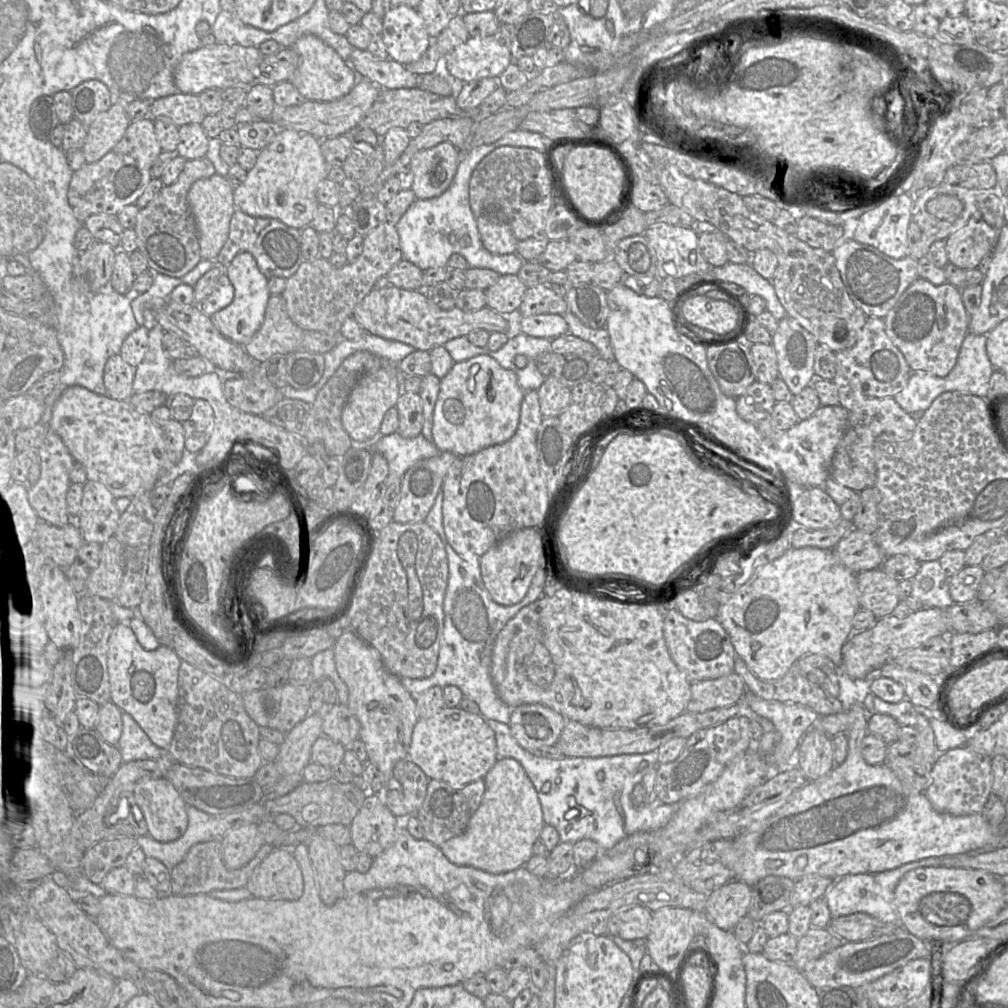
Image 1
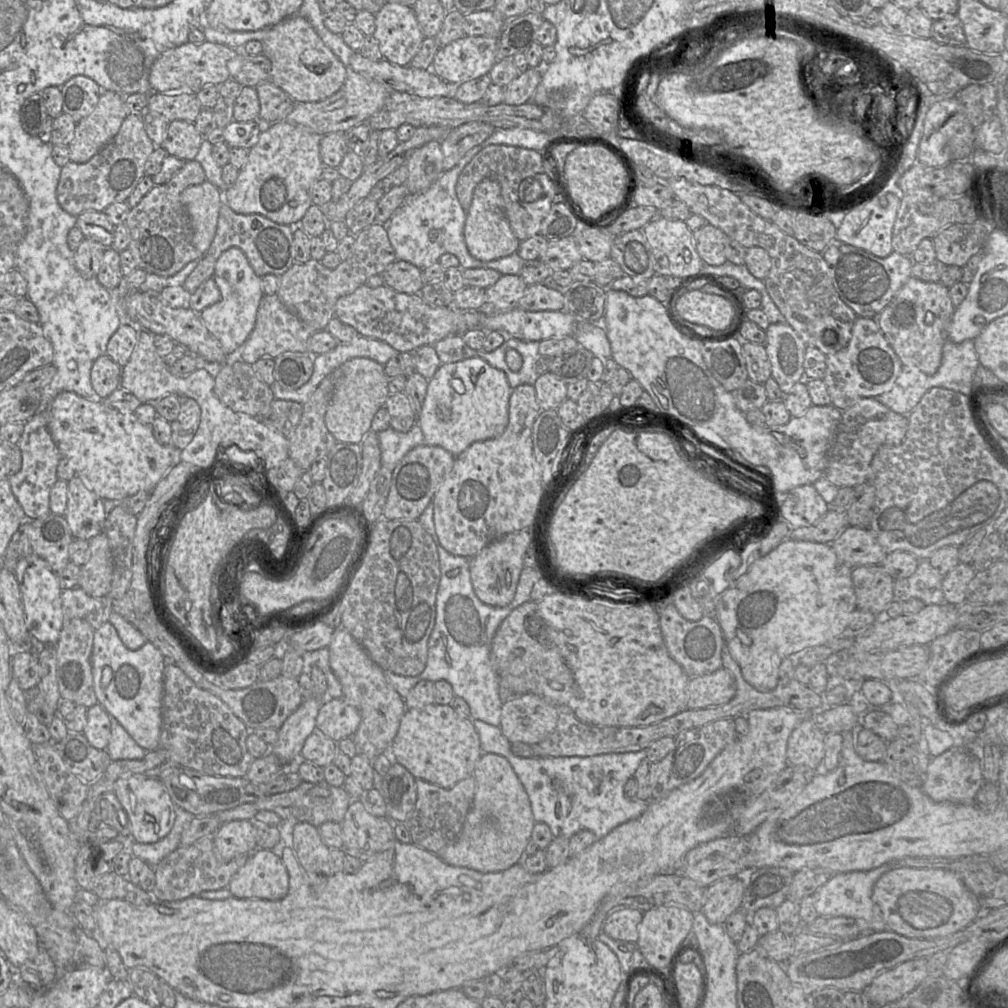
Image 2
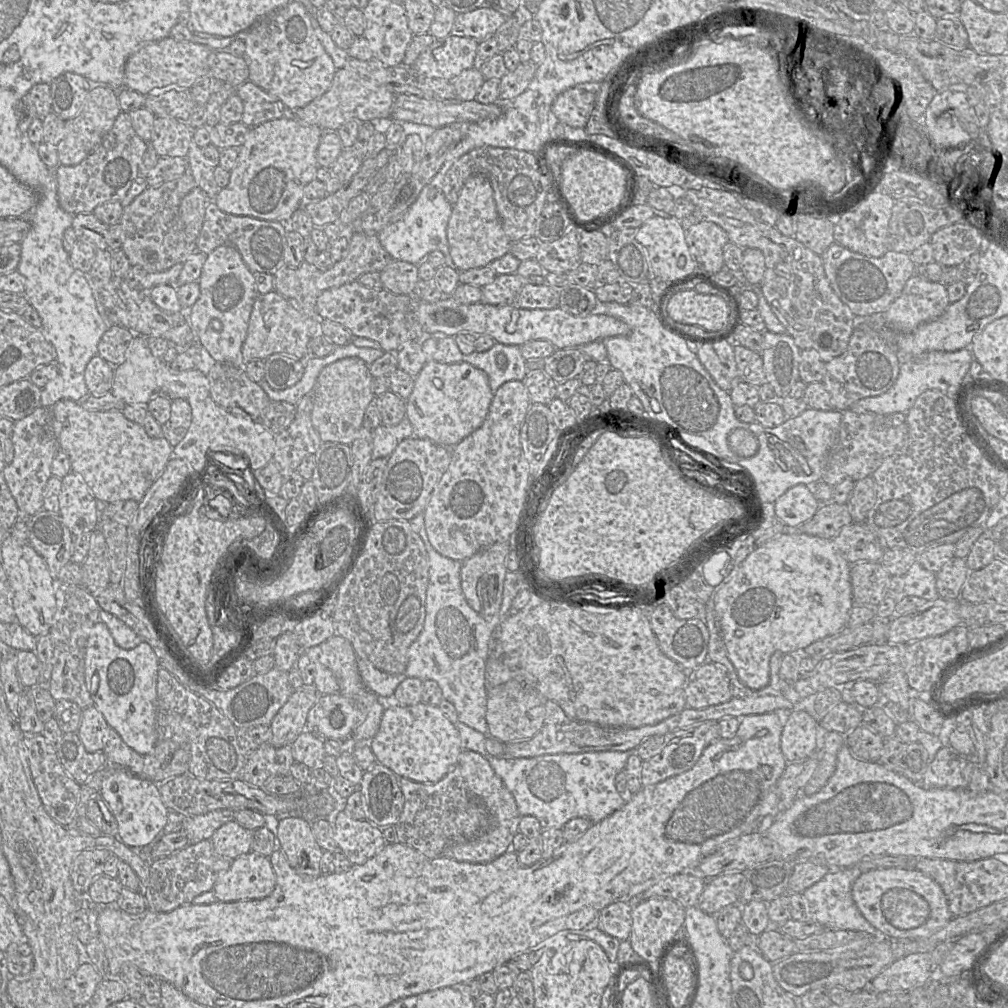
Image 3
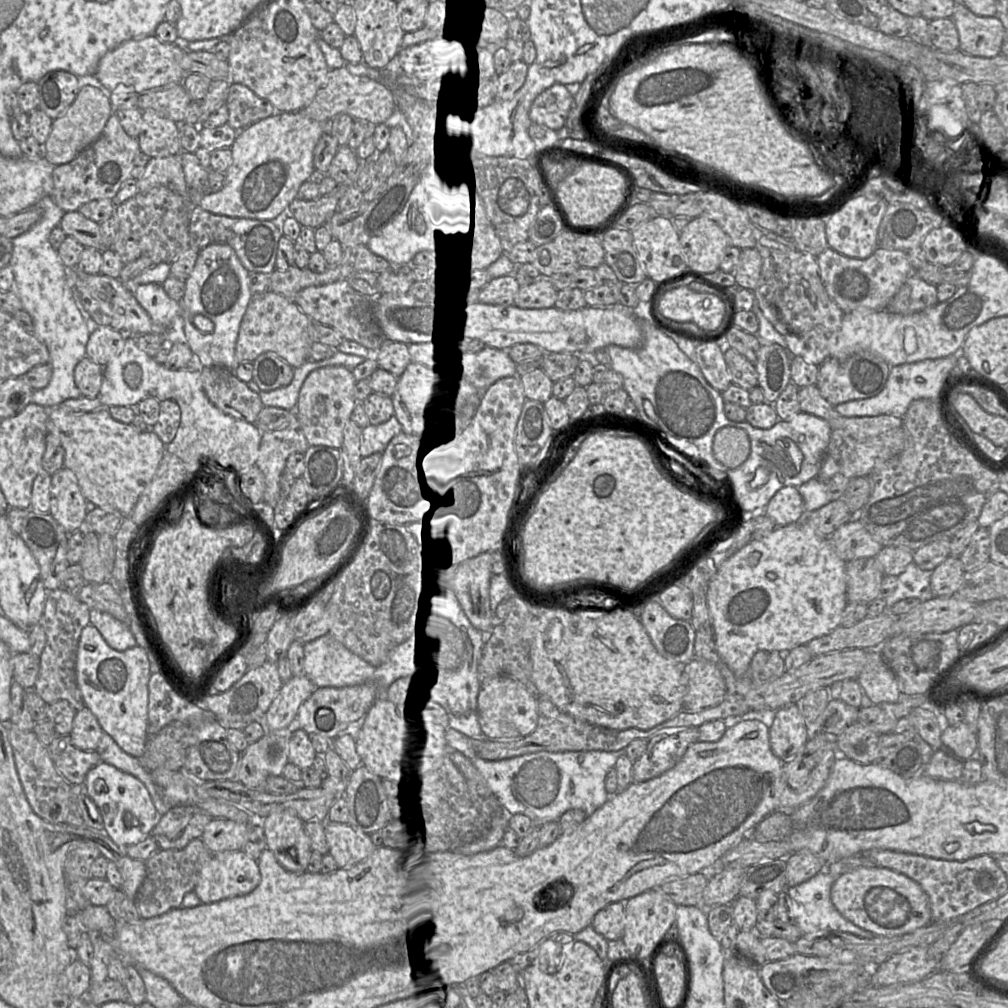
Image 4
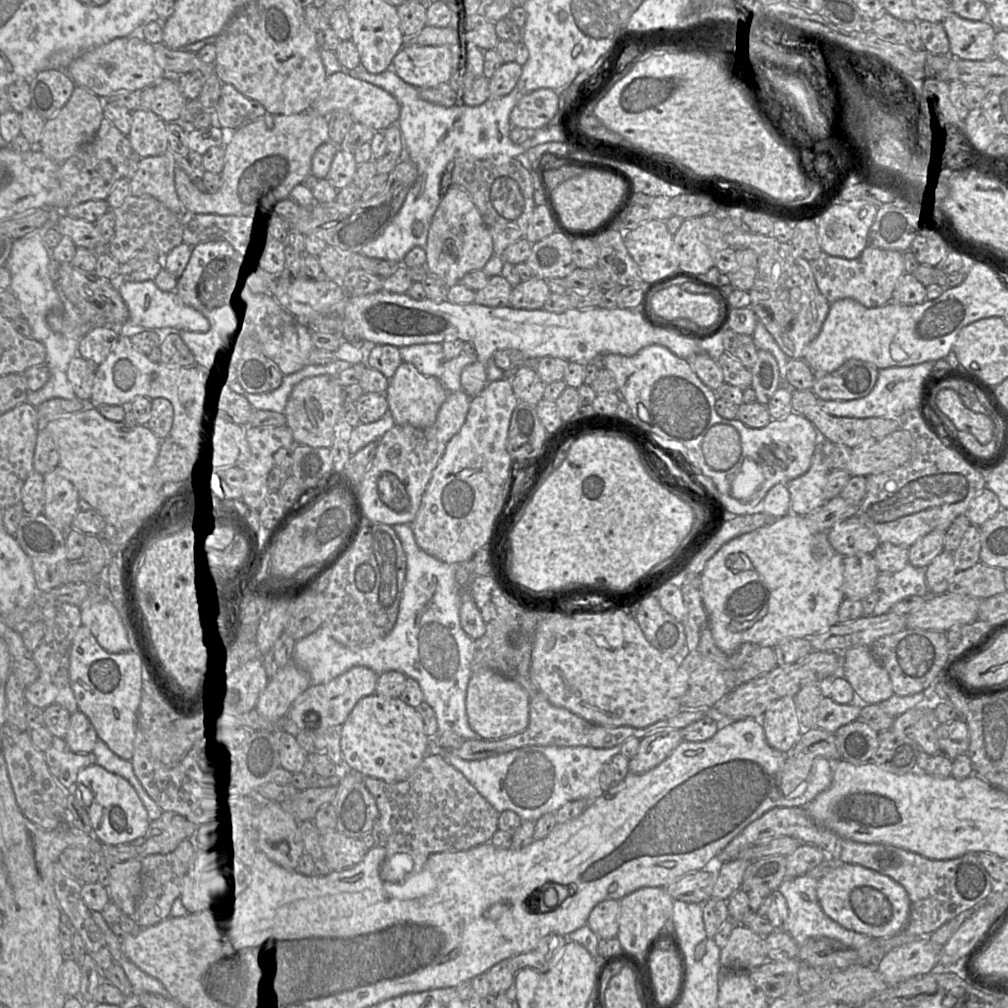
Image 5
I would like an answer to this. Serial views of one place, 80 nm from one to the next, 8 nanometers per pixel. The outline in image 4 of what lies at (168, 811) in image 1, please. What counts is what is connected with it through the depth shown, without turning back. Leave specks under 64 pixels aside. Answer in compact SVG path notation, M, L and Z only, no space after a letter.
M100 762L86 775L89 795L99 807L104 831L120 846L137 844L150 837L161 815L157 812L145 784L137 777L123 772L111 764Z

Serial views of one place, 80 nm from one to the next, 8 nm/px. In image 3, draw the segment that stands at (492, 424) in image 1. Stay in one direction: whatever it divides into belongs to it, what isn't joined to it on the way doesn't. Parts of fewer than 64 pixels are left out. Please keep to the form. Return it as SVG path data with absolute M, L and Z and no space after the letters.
M428 361L415 376L413 391L406 399L406 418L412 424L416 437L453 448L482 425L487 417L493 395L487 374L471 364L466 362L444 364Z

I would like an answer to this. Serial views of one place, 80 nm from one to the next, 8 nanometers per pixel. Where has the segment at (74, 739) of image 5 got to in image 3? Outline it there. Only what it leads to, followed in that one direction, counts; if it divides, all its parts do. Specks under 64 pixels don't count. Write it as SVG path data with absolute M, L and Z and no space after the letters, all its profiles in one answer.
M93 705L83 709L77 734L88 752L102 751L109 725L103 714Z

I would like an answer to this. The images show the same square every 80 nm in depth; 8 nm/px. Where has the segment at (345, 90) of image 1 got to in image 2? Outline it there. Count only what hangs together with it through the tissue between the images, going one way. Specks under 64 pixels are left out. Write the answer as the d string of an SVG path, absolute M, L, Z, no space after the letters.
M295 14L268 28L268 37L262 41L263 52L271 62L269 81L286 92L297 103L318 102L335 94L346 79L346 67L323 43L311 24Z

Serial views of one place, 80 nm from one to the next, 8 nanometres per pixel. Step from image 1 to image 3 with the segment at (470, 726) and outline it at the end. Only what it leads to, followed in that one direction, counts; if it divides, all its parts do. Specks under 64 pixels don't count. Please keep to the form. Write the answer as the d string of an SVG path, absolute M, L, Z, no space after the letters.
M387 702L379 729L368 744L377 763L398 776L421 783L440 781L456 766L463 751L456 726L438 706L422 702L412 706Z

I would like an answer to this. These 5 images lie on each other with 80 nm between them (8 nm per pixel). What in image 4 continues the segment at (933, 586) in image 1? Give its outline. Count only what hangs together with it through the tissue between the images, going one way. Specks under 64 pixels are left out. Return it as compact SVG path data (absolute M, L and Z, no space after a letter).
M910 563L905 571L898 577L897 587L888 597L885 598L887 609L898 601L907 598L918 598L922 602L935 597L931 589L932 571L923 570L915 563Z

